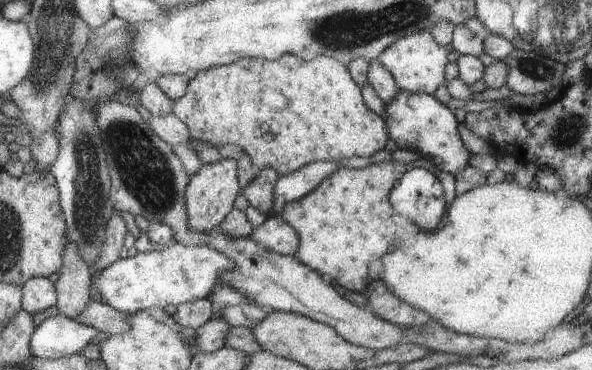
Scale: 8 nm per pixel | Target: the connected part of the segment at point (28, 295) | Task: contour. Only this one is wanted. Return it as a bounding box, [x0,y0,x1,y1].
[23,277,58,314]

